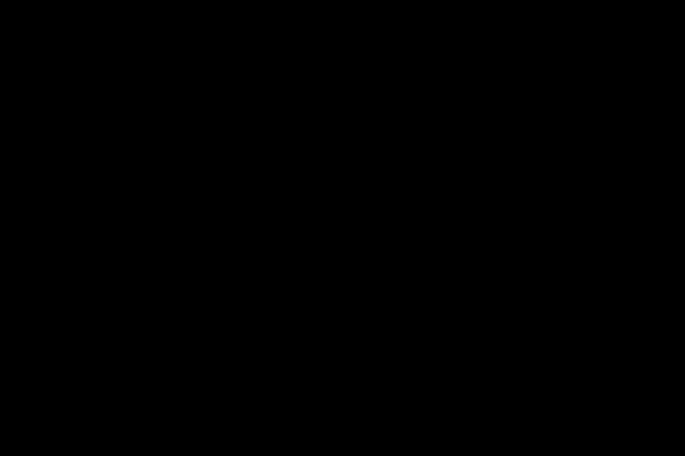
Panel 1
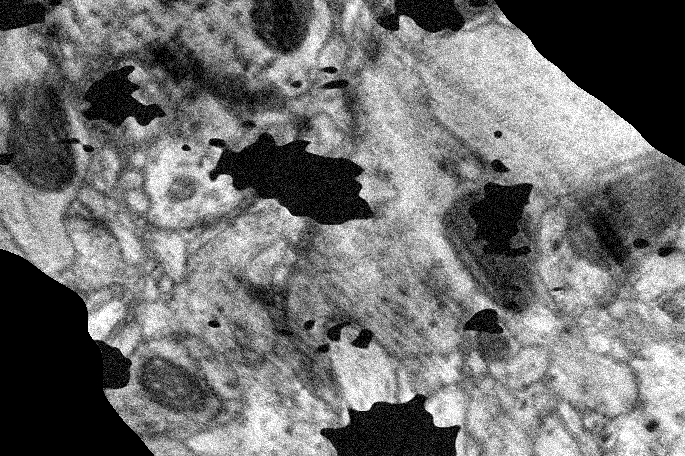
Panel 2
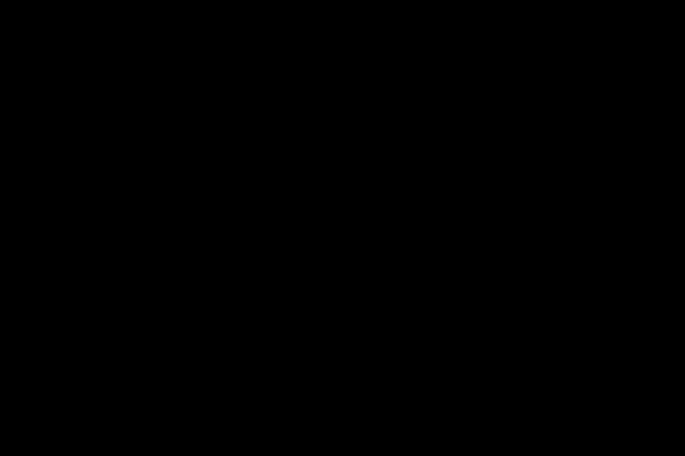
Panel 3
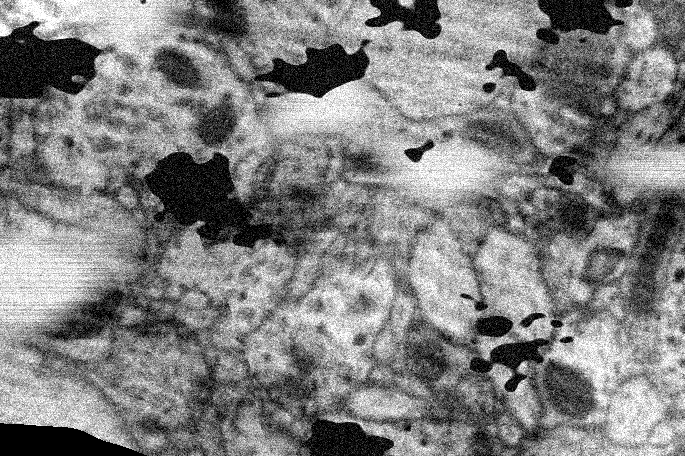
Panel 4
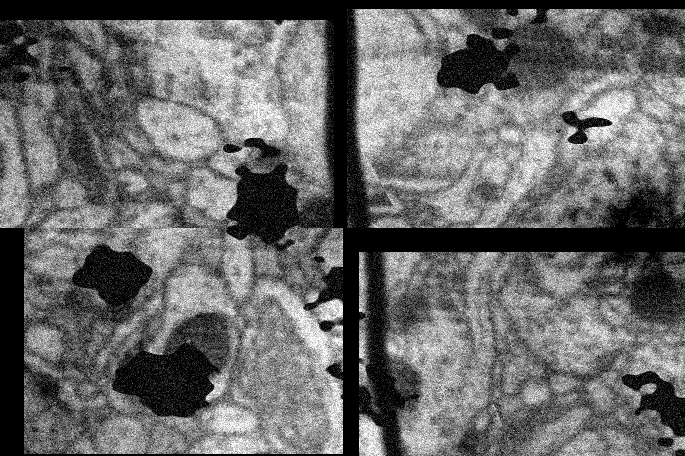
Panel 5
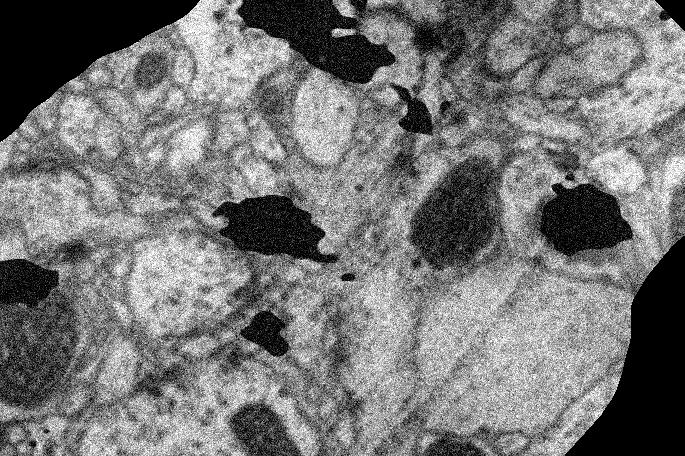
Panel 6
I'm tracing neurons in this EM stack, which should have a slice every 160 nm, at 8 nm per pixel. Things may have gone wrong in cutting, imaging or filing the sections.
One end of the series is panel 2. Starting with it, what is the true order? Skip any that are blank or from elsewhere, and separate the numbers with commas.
2, 6, 4, 5

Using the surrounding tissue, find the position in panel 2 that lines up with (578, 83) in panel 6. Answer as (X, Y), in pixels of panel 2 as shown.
(594, 374)

